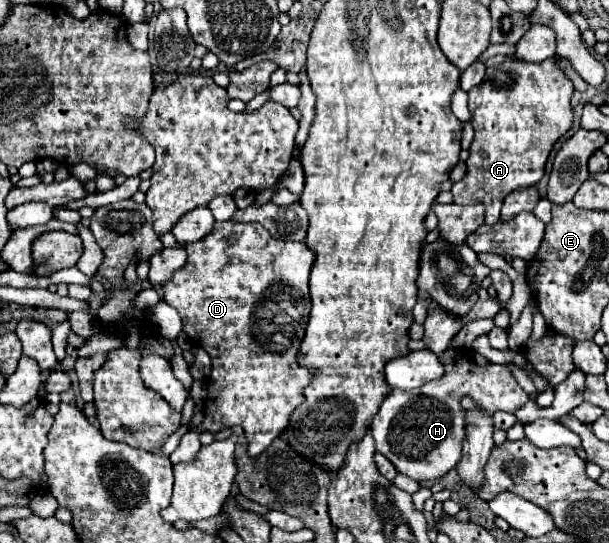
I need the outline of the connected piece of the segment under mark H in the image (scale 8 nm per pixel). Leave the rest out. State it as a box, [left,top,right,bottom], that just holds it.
[371,345,529,481]

